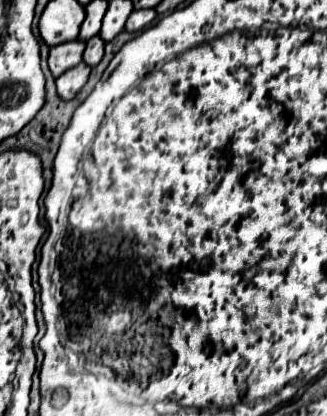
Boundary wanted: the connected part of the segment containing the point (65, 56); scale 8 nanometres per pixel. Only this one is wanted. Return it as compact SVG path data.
M72 40L72 42L52 46L50 56L48 56L48 66L50 66L52 76L58 78L68 68L80 64L84 48L86 48L86 42L82 42L82 40Z

